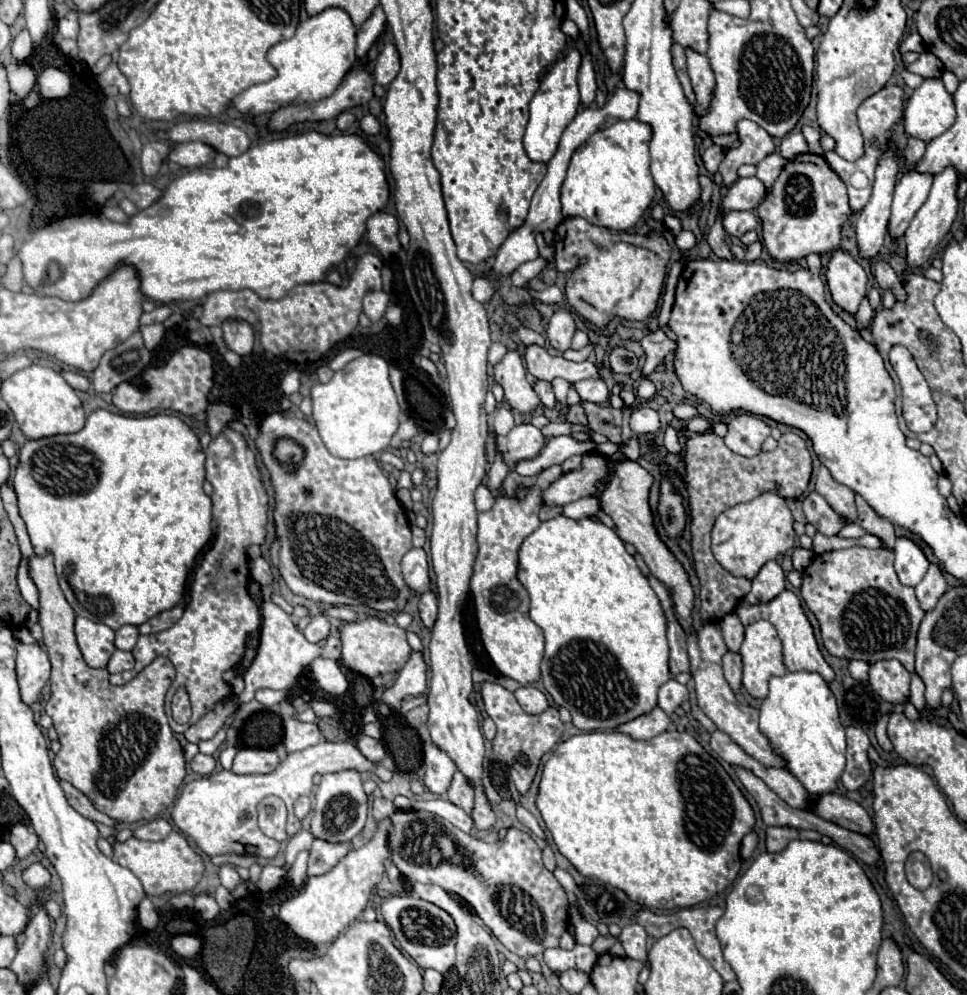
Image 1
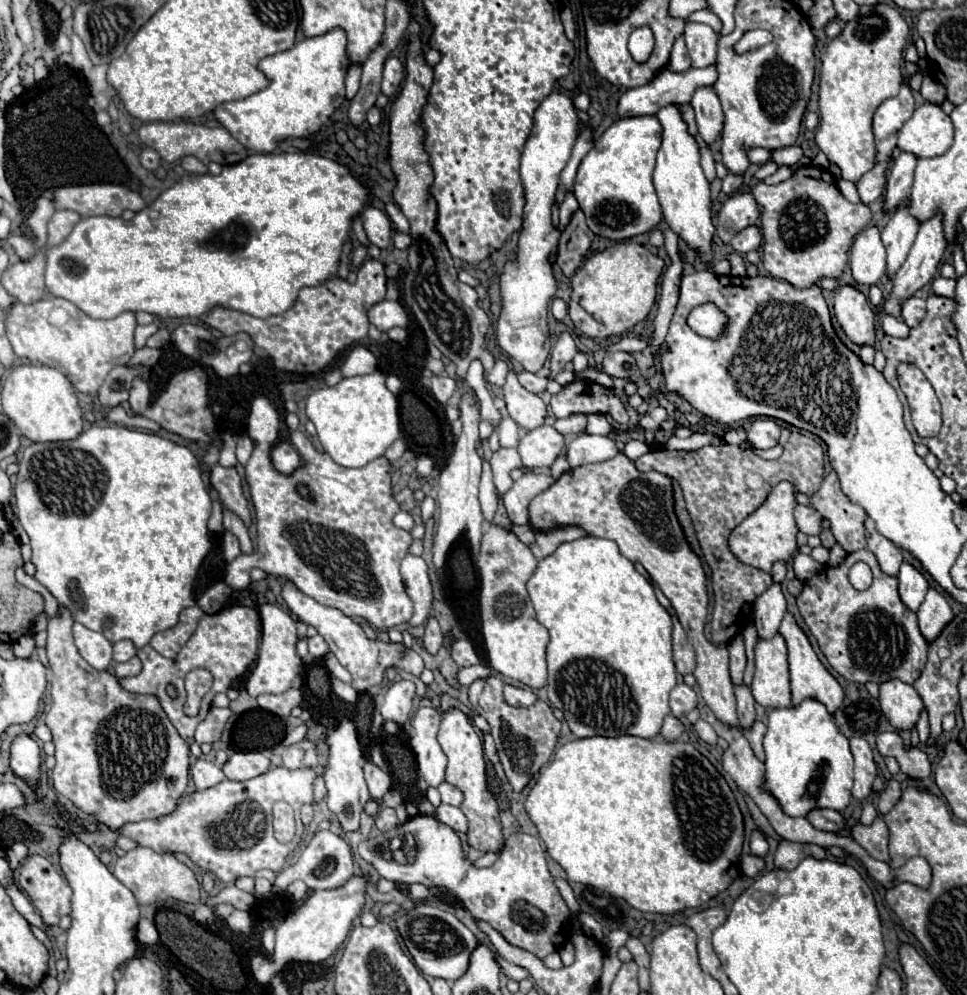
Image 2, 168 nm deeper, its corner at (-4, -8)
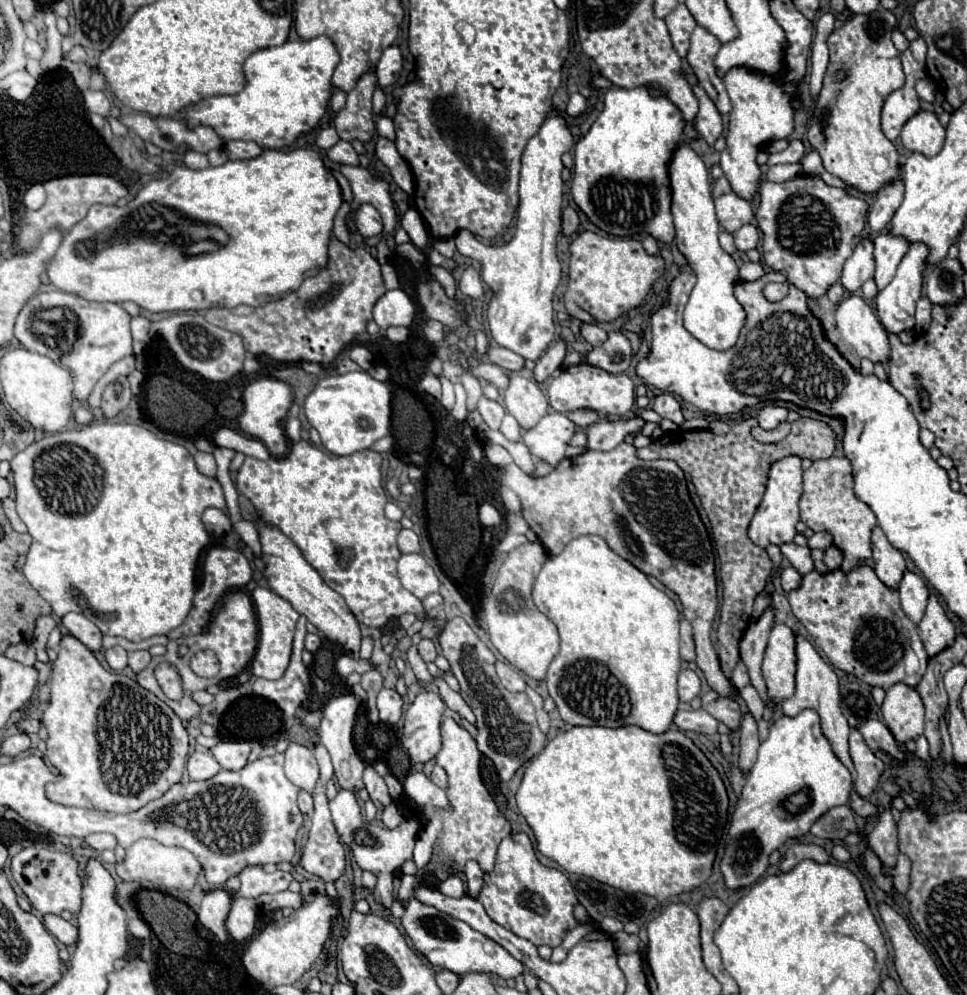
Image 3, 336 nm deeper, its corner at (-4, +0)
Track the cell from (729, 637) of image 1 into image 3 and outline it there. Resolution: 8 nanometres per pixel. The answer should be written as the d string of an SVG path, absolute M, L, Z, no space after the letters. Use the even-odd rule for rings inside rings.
M738 661L736 669L732 671L732 683L734 683L736 689L742 689L744 685L750 683L750 679L748 679L748 669L744 667L744 661Z

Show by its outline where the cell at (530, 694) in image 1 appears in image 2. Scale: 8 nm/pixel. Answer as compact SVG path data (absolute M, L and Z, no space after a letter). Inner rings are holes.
M504 685L504 699L514 707L528 707L528 705L532 705L536 701L536 695L534 695L532 689Z

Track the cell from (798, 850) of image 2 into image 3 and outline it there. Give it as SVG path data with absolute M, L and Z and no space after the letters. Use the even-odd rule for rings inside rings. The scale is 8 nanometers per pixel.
M794 843L786 849L782 861L780 861L780 869L782 871L790 871L796 863L804 861L804 859L814 859L816 863L828 863L830 855L814 843Z

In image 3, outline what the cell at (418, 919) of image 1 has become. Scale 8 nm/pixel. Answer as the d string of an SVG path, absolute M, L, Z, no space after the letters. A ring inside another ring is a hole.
M416 897L410 899L406 913L402 915L402 925L408 933L408 937L412 939L414 947L418 949L418 953L422 953L432 965L438 965L452 973L462 975L462 973L482 971L482 973L496 973L502 979L518 977L524 973L524 965L518 959L514 959L504 947L500 947L492 939L484 937L482 933L474 931L464 921L444 915L444 913L436 911L436 907L432 907L432 905L420 903Z

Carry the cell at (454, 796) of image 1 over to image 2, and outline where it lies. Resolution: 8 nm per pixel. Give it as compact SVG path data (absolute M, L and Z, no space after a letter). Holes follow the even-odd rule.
M440 783L440 787L438 787L438 791L440 791L440 795L442 795L442 801L444 803L450 803L450 805L460 805L462 803L462 795L460 795L460 789L456 789L456 787L452 787L450 783Z

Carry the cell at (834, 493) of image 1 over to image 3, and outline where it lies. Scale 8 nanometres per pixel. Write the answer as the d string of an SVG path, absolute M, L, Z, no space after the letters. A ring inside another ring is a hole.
M846 457L820 459L814 461L808 471L804 471L804 493L799 501L800 519L810 529L832 533L834 545L844 553L844 571L848 571L858 561L866 561L868 565L872 565L870 533L876 525L876 515L866 503L854 497L852 485L852 467Z

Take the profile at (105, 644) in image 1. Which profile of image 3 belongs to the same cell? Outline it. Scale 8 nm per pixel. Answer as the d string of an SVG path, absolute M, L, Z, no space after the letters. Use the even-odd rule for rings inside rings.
M68 613L62 617L62 625L76 637L80 639L92 653L102 651L102 633L100 629L86 619L82 613Z

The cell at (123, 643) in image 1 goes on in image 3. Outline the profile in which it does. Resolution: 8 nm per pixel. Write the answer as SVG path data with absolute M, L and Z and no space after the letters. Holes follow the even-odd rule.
M118 645L118 647L112 647L112 649L106 649L104 651L104 657L108 661L108 665L114 669L114 671L122 671L126 667L126 651Z

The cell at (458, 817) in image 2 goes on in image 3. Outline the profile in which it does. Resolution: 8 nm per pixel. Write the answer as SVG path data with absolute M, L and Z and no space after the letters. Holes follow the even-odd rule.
M410 773L404 781L404 793L416 801L416 805L424 807L424 805L434 805L440 809L450 811L452 805L448 803L446 793L436 787L432 781L428 781L428 777L424 773Z

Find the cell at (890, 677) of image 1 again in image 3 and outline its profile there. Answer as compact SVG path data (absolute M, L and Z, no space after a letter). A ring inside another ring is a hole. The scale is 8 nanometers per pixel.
M896 683L886 691L882 703L882 715L898 743L906 743L922 735L924 729L924 705L916 689Z

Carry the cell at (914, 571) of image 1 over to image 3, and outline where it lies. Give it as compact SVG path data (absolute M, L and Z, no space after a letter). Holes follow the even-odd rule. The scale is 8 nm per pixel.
M906 571L902 581L900 581L900 603L902 603L902 609L904 613L914 621L918 623L924 615L924 609L926 609L926 603L928 603L928 587L926 583L922 581L920 575L912 573L912 571Z

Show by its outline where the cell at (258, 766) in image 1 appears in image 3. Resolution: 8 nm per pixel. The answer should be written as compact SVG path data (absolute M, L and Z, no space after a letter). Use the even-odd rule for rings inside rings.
M222 740L216 747L212 747L212 755L222 769L240 771L248 763L251 750L252 745L249 741Z

